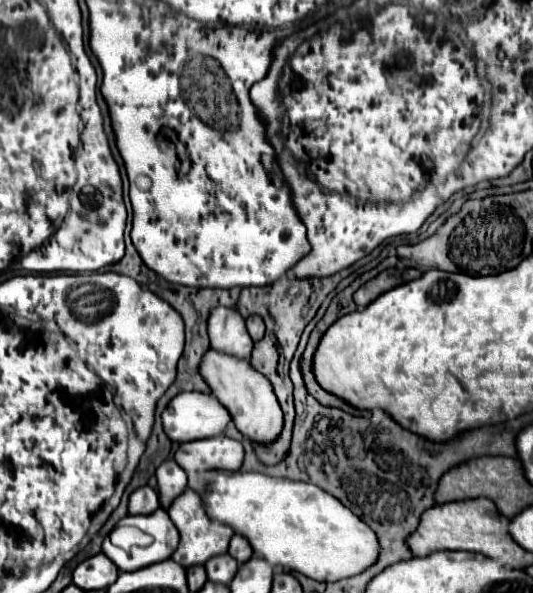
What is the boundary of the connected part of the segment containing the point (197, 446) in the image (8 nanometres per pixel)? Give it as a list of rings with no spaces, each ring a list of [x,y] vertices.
[[[218,435],[210,439],[182,443],[174,457],[176,463],[186,471],[206,471],[206,469],[236,471],[242,465],[244,449],[240,441],[234,441],[226,435]]]

